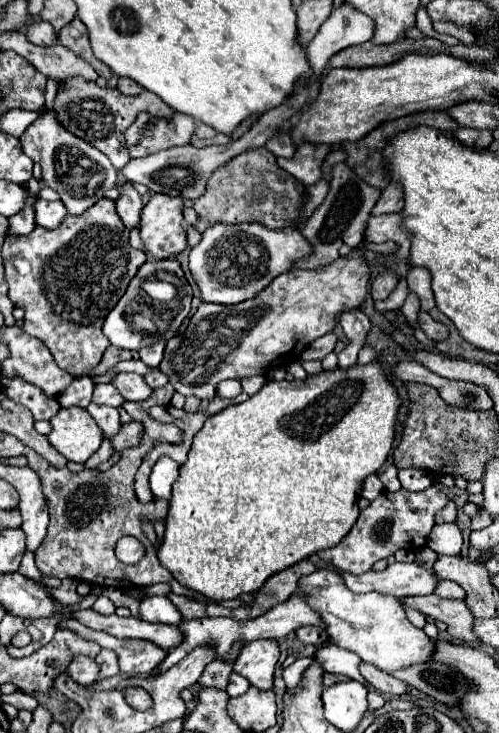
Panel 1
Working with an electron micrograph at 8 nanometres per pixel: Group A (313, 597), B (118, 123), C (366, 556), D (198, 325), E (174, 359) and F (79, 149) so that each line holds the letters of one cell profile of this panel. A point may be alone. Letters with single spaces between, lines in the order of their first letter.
A
B
C
D E
F

